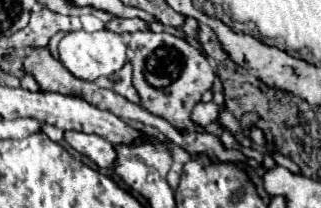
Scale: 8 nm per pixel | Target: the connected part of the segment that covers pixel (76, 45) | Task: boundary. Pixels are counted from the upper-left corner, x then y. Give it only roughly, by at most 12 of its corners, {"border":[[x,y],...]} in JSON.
{"border":[[109,29],[71,31],[59,43],[63,67],[85,81],[109,77],[127,47]]}

